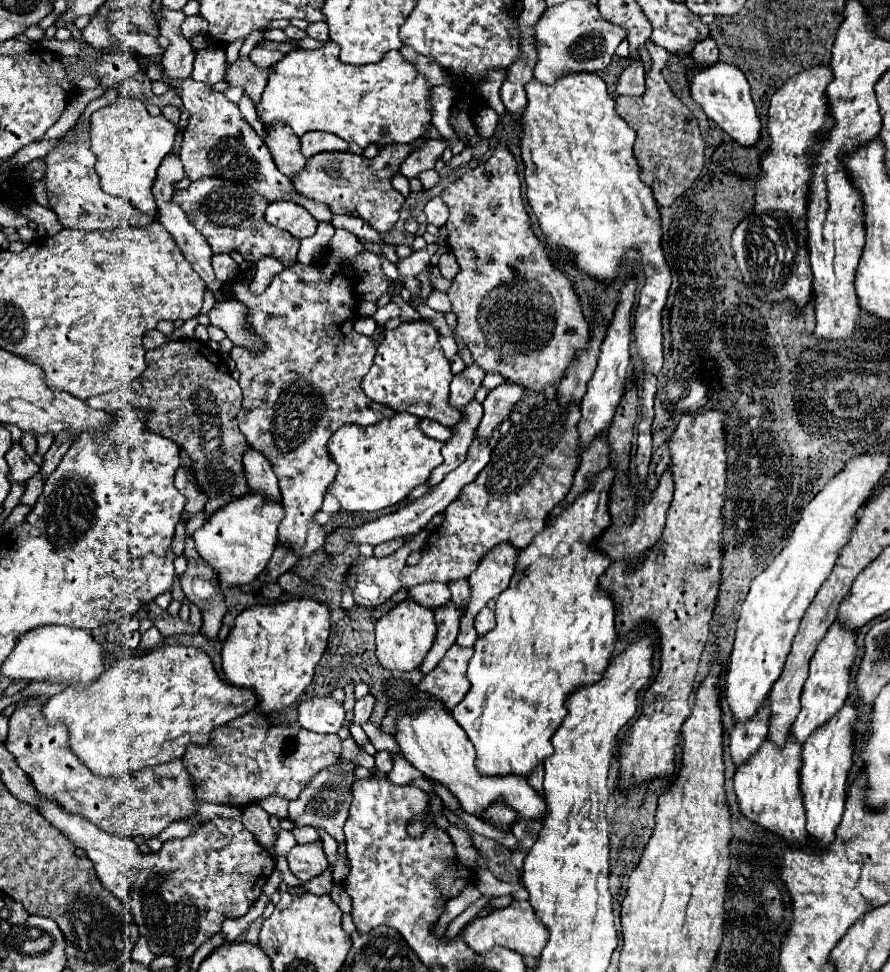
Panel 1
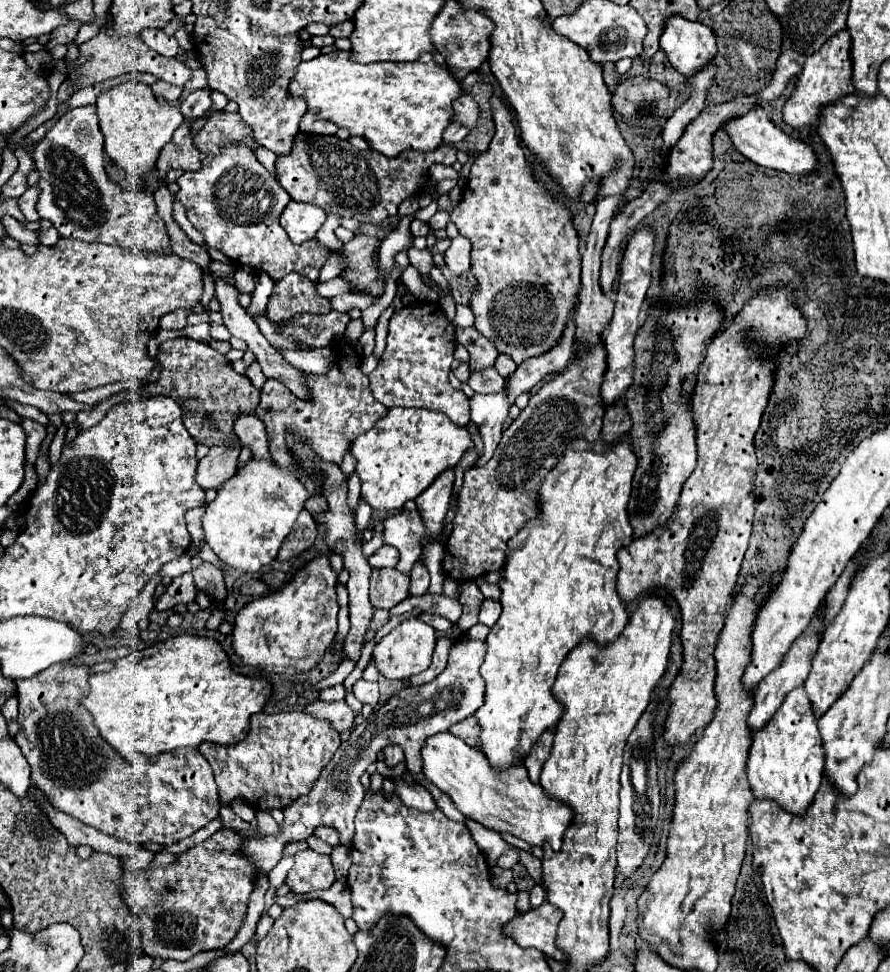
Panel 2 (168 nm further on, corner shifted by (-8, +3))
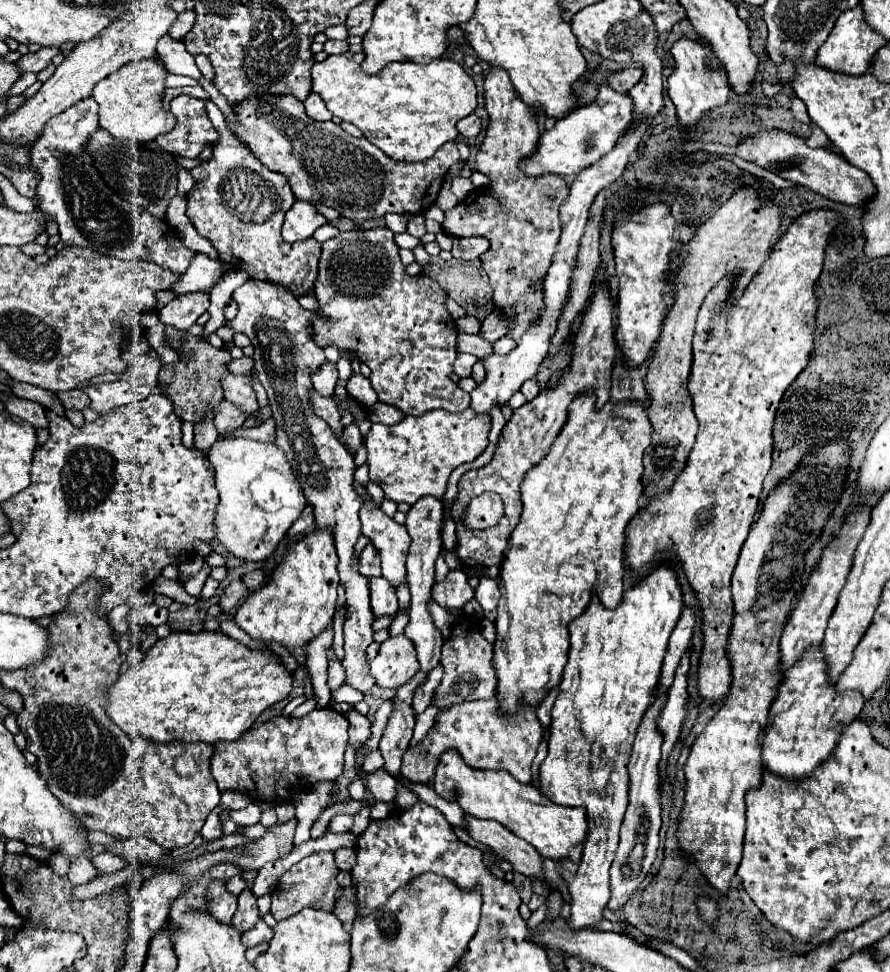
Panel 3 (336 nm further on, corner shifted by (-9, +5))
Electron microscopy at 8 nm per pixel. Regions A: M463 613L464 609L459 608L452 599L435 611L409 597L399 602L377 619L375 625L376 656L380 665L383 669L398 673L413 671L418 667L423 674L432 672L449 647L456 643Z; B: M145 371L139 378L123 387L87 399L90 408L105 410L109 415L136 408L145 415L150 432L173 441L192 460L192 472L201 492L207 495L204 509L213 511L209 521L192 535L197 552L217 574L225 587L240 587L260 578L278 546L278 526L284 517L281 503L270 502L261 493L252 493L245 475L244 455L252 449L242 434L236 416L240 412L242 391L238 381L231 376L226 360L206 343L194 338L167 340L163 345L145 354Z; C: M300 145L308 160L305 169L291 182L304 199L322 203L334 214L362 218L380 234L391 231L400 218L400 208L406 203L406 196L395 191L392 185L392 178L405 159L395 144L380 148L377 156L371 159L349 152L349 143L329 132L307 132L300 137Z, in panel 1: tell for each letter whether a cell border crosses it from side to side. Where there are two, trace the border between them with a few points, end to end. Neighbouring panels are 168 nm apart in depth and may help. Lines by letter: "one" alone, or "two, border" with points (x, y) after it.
A: two, border (434, 611), (433, 618), (436, 624), (436, 635), (420, 666)
B: two, border (250, 493), (238, 496), (220, 508), (212, 510)
C: two, border (347, 151), (323, 151), (307, 158)

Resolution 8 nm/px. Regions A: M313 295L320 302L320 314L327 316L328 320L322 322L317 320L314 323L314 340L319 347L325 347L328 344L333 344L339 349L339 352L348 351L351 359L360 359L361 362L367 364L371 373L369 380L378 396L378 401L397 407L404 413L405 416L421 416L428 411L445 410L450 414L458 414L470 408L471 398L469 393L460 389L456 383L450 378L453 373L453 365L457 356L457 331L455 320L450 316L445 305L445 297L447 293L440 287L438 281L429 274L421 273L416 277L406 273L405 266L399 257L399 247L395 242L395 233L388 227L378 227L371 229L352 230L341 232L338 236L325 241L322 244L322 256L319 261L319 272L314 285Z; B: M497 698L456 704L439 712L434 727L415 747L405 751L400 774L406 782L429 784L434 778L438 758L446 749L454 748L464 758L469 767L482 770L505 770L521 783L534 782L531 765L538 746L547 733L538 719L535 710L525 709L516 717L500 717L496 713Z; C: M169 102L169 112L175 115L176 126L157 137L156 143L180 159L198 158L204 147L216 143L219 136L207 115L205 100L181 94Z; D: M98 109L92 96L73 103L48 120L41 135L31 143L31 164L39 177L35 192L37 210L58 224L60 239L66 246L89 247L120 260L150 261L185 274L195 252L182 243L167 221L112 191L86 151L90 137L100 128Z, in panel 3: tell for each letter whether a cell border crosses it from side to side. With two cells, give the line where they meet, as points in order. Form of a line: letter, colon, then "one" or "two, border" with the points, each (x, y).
A: one
B: one
C: one
D: one

